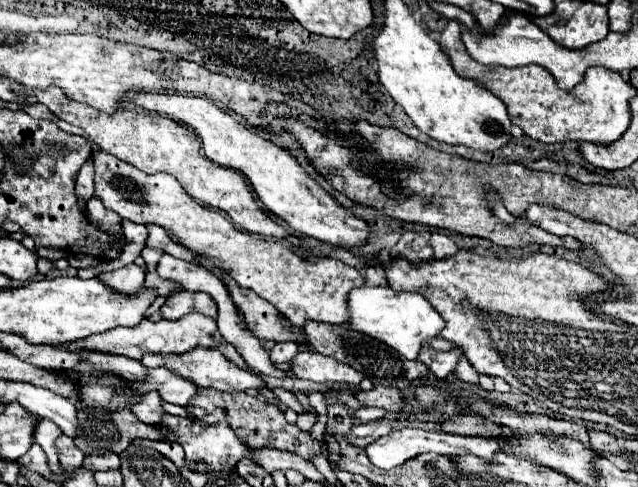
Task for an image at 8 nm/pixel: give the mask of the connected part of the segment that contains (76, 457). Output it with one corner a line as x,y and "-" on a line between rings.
60,436
58,442
56,442
56,448
58,448
58,460
60,460
60,466
64,470
74,470
82,464
84,460
84,454
74,446
74,440
70,436

